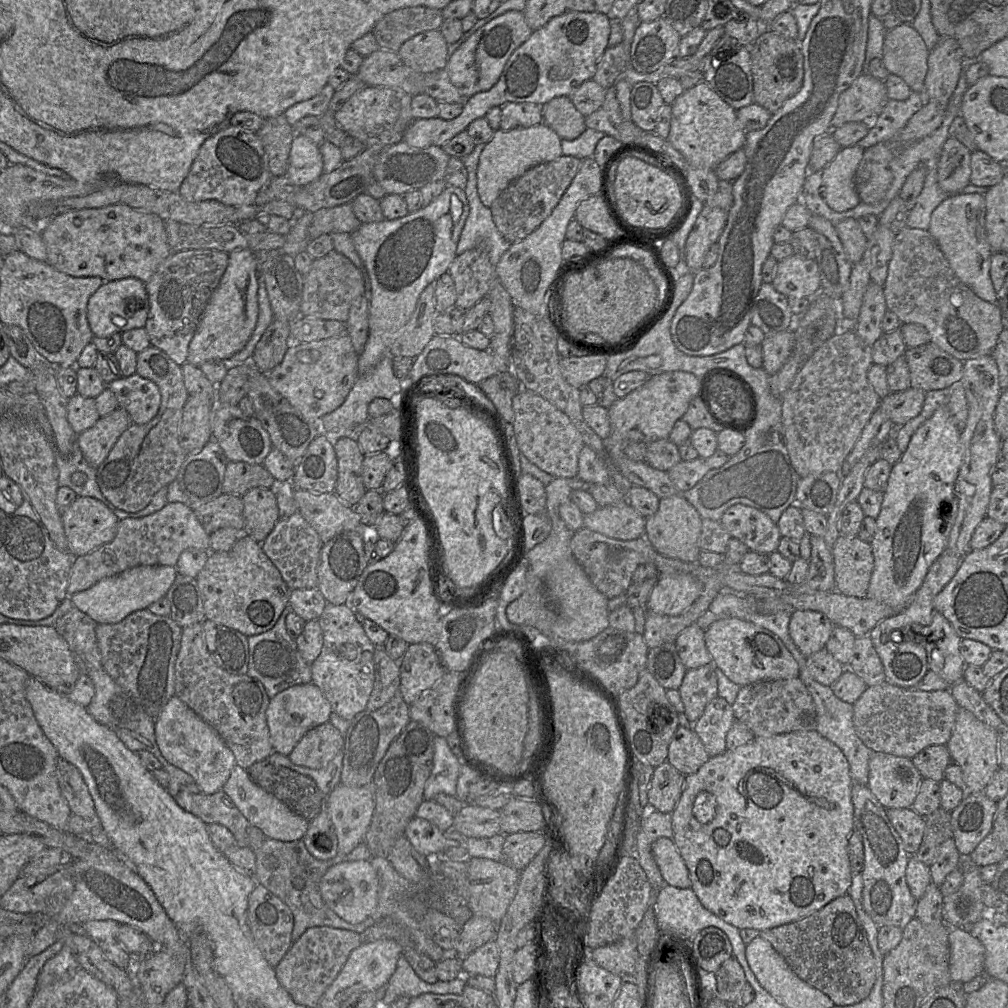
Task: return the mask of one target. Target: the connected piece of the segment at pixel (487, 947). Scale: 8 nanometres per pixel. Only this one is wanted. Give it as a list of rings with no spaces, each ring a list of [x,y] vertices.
[[[492,939],[461,959],[463,974],[494,977],[499,966],[499,948]]]

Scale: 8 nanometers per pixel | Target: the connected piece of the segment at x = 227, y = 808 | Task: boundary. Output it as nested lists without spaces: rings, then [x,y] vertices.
[[[182,790],[175,793],[174,800],[204,823],[225,826],[234,835],[237,845],[247,846],[247,829],[250,824],[232,799],[222,790],[213,794]]]

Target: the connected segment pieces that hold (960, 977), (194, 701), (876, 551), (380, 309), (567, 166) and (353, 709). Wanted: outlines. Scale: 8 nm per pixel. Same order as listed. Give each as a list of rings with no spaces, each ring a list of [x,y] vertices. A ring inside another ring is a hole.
[[[951,928],[949,931],[949,972],[951,982],[966,983],[984,973],[985,947],[969,933],[969,928]]]
[[[202,623],[182,628],[174,688],[174,695],[221,736],[242,768],[247,769],[274,752],[265,715],[270,698],[263,685],[248,674],[233,675],[217,666],[206,647]]]
[[[947,405],[938,408],[912,435],[907,450],[892,466],[871,548],[874,559],[867,597],[901,612],[921,587],[930,567],[946,550],[958,511],[954,484],[962,462],[960,432],[953,423]]]
[[[447,186],[446,189],[429,205],[416,212],[395,220],[365,223],[351,237],[370,279],[371,296],[369,300],[369,334],[364,350],[358,356],[359,376],[371,372],[386,354],[393,341],[393,336],[410,319],[418,298],[423,290],[448,272],[454,259],[456,249],[470,206],[464,189]]]
[[[564,156],[530,168],[515,179],[491,206],[493,220],[502,236],[511,244],[531,234],[551,214],[577,174],[582,160]]]
[[[327,603],[317,619],[323,632],[323,645],[319,656],[311,664],[312,682],[330,702],[332,712],[352,720],[366,709],[372,693],[374,652],[376,645],[367,637],[360,618],[346,605]]]

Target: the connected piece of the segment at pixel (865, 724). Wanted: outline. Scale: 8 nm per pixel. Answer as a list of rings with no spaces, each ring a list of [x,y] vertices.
[[[885,681],[867,686],[853,704],[853,723],[858,737],[872,751],[911,759],[928,746],[947,744],[959,708],[950,689],[921,691]]]

